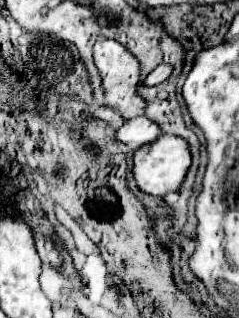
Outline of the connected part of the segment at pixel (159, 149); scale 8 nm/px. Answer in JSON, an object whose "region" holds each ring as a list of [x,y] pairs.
{"region":[[[163,134],[159,136],[155,142],[141,146],[135,156],[133,156],[133,174],[137,180],[137,186],[153,196],[165,196],[169,192],[175,192],[181,188],[181,184],[185,182],[187,176],[187,168],[191,168],[191,152],[189,152],[189,144],[185,138],[181,136],[169,136]]]}

